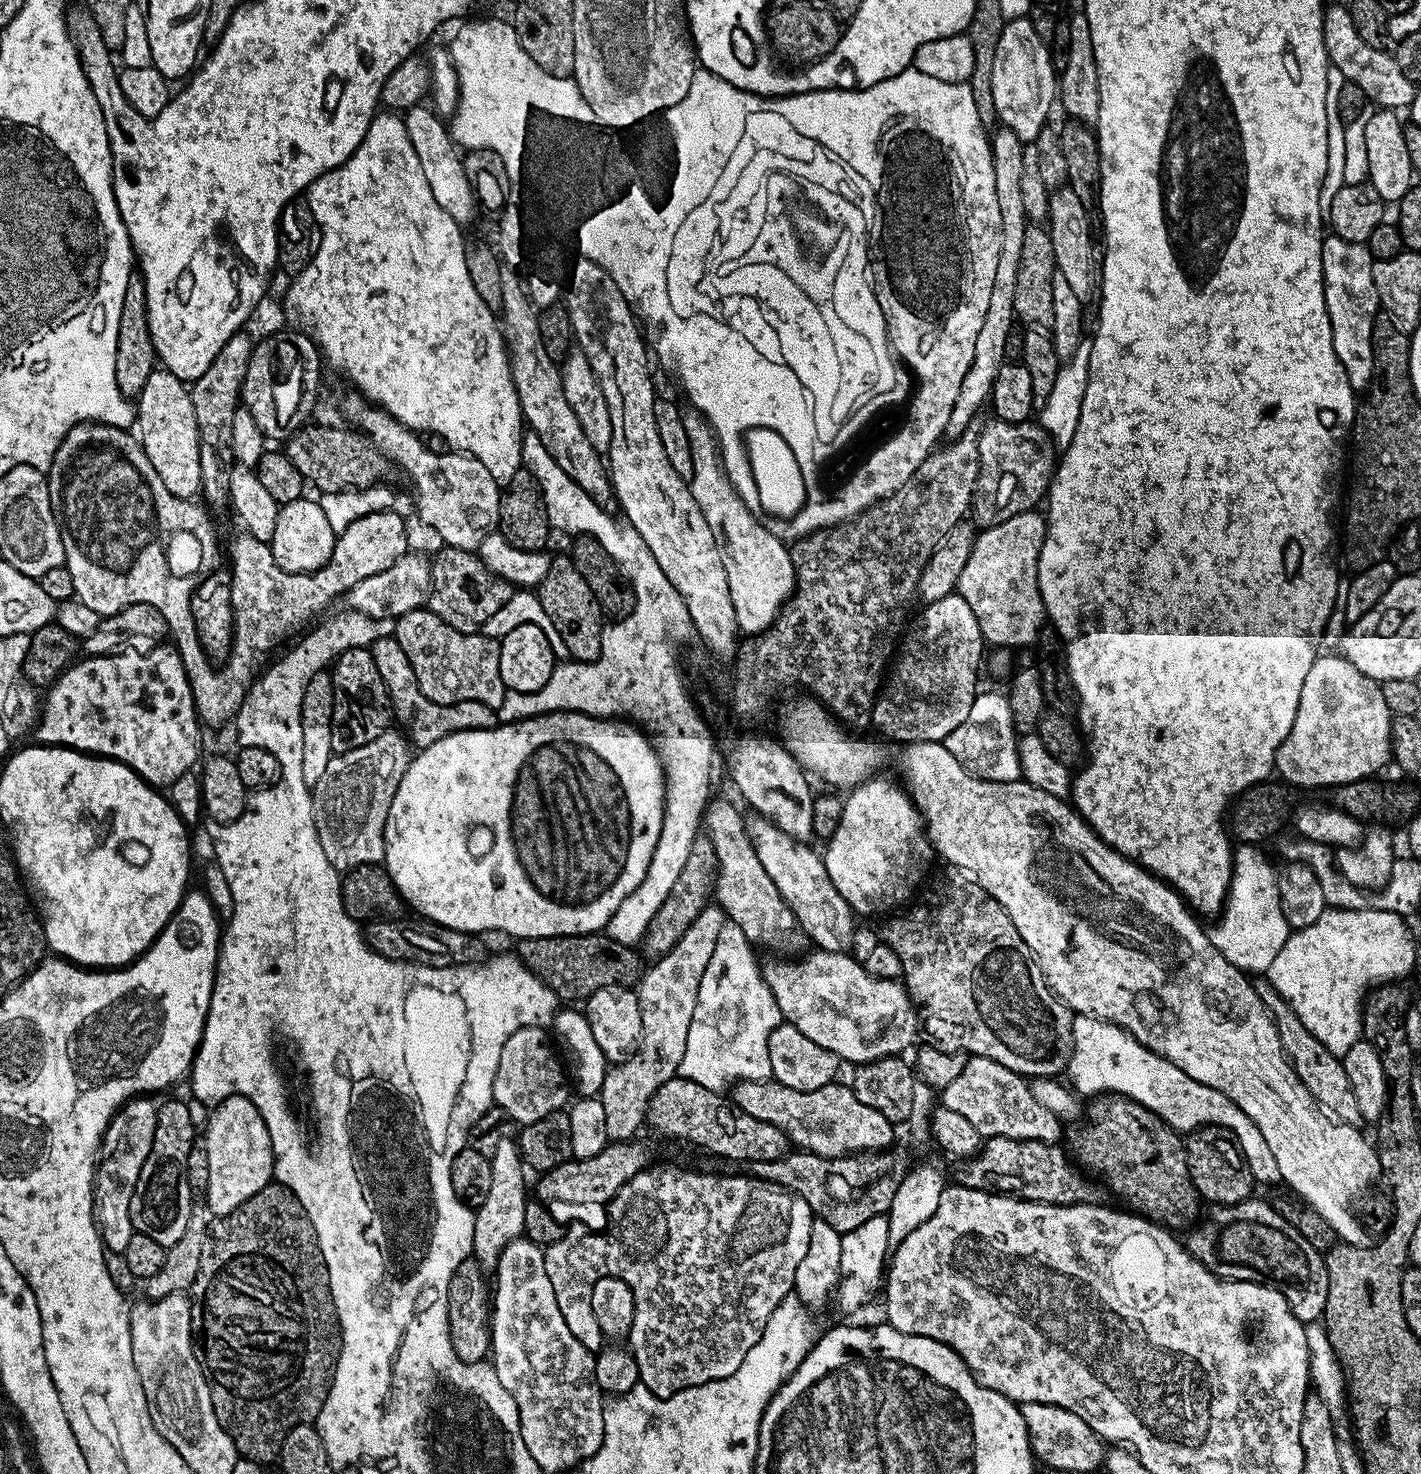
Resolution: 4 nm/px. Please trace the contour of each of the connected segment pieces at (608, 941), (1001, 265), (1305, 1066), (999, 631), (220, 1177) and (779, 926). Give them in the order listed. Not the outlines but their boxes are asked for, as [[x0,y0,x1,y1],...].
[[518,934,646,1002],[944,127,1028,439],[1253,978,1365,1125],[958,510,1048,650],[202,1096,273,1218],[702,799,798,947]]

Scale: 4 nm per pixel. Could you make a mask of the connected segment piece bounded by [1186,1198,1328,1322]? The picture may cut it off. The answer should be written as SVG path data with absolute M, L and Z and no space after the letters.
M1256 1199L1213 1207L1212 1213L1186 1239L1188 1251L1224 1280L1269 1284L1286 1297L1292 1313L1300 1320L1319 1321L1324 1315L1328 1293L1322 1252L1286 1217L1279 1216L1266 1201Z

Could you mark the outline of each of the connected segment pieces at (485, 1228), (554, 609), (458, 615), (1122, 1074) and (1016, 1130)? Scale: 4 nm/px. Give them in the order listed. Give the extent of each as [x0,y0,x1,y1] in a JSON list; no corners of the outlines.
[[473,1139,530,1269],[538,555,606,662],[427,547,514,634],[1064,1015,1281,1184],[942,1055,1062,1144]]

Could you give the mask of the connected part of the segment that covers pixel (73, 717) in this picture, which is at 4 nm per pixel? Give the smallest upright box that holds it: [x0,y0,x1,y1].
[34,646,202,786]

